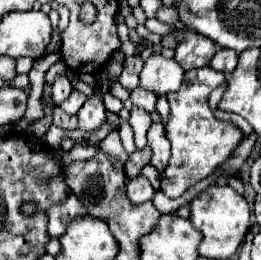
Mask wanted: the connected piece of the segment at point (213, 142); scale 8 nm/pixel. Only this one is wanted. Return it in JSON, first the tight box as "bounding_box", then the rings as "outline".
{"bounding_box":[161,67,243,199],"outline":[[[199,67],[187,71],[181,89],[167,95],[171,115],[165,131],[167,139],[171,141],[171,159],[167,169],[161,173],[161,191],[171,199],[181,197],[183,191],[187,191],[193,183],[209,177],[215,169],[219,169],[243,139],[243,133],[235,123],[219,121],[207,105],[209,93],[223,83],[225,75],[221,71],[215,71],[211,67]]]}

